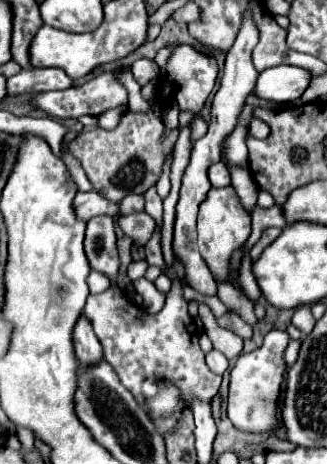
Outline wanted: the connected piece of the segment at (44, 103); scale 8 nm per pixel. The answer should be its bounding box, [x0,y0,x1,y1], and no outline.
[31,73,127,119]

